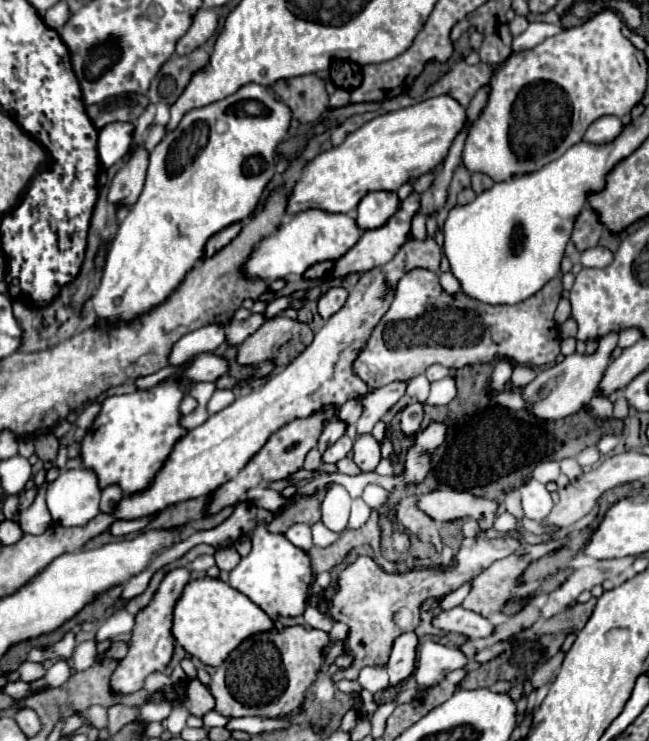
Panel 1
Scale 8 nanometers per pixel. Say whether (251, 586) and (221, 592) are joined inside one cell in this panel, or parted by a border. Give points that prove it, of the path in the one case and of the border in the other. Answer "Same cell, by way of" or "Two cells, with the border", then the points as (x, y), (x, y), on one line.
Two cells, with the border (228, 583), (233, 589), (237, 589), (243, 595), (247, 595), (255, 605), (258, 605), (269, 617), (273, 618)

